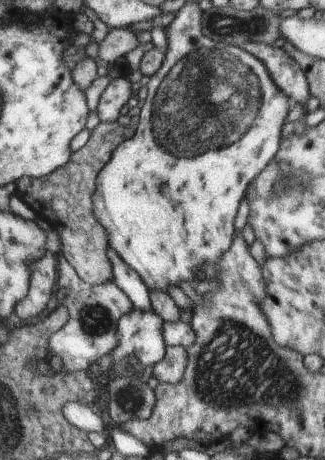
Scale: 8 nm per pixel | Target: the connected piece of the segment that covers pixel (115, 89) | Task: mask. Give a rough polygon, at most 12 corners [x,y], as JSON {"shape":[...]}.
{"shape":[[126,75],[110,82],[96,111],[100,123],[117,121],[134,96]]}

